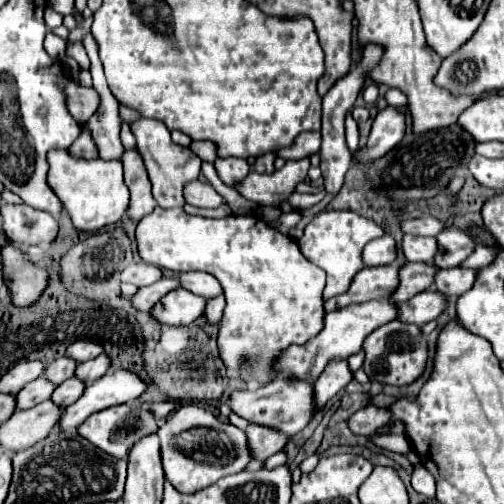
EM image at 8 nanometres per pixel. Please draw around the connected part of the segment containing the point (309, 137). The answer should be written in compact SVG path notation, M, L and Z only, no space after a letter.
M311 131L311 133L301 133L291 147L281 147L277 151L277 157L283 159L301 159L301 157L309 157L313 153L319 151L321 145L321 133L319 131Z

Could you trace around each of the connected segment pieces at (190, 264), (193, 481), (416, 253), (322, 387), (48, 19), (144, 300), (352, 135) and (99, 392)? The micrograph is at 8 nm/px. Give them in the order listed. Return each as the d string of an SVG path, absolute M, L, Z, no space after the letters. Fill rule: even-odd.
M155 207L145 219L137 223L135 241L137 253L145 263L157 265L161 269L171 269L175 273L197 269L217 277L227 299L217 339L221 359L229 369L239 371L245 383L265 383L275 379L277 371L273 371L273 363L277 359L277 351L285 349L289 343L305 343L305 339L311 339L311 335L317 335L317 331L321 331L321 315L325 313L321 309L325 271L301 255L295 239L283 235L275 227L269 227L259 217L229 215L223 219L207 219L187 215L183 209Z
M195 403L183 405L171 413L159 429L159 439L165 479L181 493L201 491L225 475L239 473L251 461L245 447L245 431L231 423L223 423L215 415L209 415L209 411L199 409Z
M403 235L401 251L405 259L409 261L425 261L431 263L435 253L439 251L439 245L435 237L417 237L417 235Z
M347 361L345 363L329 363L329 367L325 367L321 379L317 379L317 383L313 385L313 401L315 401L315 413L321 411L327 401L337 395L349 381L353 379Z
M49 7L44 12L45 24L49 30L53 30L63 23L63 16Z
M161 279L149 287L139 289L135 295L129 297L133 309L137 311L149 311L149 307L153 307L153 303L157 303L157 299L161 299L161 295L169 293L171 289L177 289L179 283L177 279Z
M347 113L347 117L345 117L345 135L347 135L347 145L349 145L349 149L351 147L359 147L359 131L357 131L357 123L355 123L355 119Z
M127 369L109 371L101 379L89 383L83 395L75 403L65 407L63 417L59 421L59 429L65 431L71 427L79 427L89 415L137 399L143 391L145 391L145 381L141 381L135 373Z

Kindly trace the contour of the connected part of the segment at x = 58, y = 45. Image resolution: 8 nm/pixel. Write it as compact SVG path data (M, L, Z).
M47 33L45 51L49 51L49 55L53 55L53 59L61 59L61 57L65 57L65 41L61 37L57 37L55 33Z

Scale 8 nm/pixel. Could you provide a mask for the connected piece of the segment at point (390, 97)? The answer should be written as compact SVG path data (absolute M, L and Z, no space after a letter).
M387 89L383 97L385 97L389 105L393 106L407 105L407 98L405 97L405 95L401 95L401 91L397 91L397 89Z

